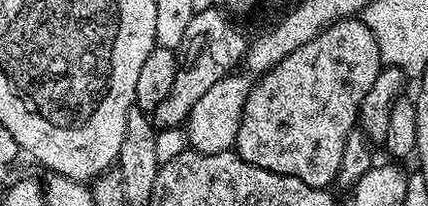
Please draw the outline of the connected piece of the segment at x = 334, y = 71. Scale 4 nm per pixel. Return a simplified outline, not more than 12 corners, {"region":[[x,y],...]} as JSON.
{"region":[[362,18],[252,82],[234,150],[330,188],[383,68]]}

